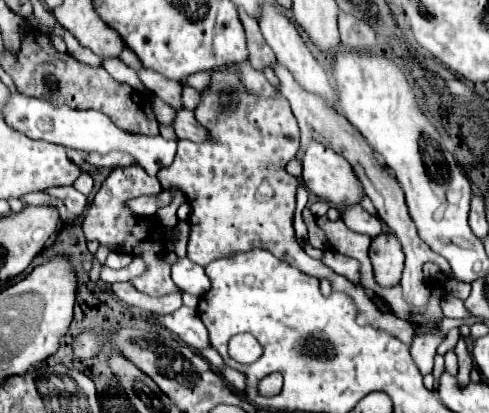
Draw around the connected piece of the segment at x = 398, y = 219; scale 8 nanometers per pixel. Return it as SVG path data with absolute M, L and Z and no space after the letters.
M276 64L276 66L274 66L274 72L276 72L276 76L278 76L280 82L282 82L280 92L282 92L282 96L290 102L292 112L294 112L296 122L298 122L298 128L300 128L302 140L300 140L300 150L298 150L298 154L296 154L296 160L302 162L304 146L308 146L308 142L314 140L314 142L320 142L320 144L324 144L324 146L336 150L336 154L342 154L342 156L350 162L350 166L354 168L354 172L358 174L358 178L360 178L360 182L362 182L362 186L364 186L366 196L368 196L368 198L372 200L372 204L376 206L380 220L386 222L386 226L392 230L392 234L394 234L394 236L400 240L400 244L402 244L402 250L404 250L404 256L406 256L404 274L402 274L402 282L400 282L404 300L406 300L410 306L424 308L424 306L428 304L428 298L430 298L430 284L428 284L428 278L422 274L422 266L424 266L426 262L434 262L434 264L438 264L438 266L446 266L448 262L446 262L442 256L438 256L436 252L432 252L432 250L428 248L428 244L418 236L418 230L416 230L416 226L414 226L414 222L412 222L412 218L410 218L410 214L408 214L408 208L406 208L406 202L404 202L404 192L402 192L400 184L388 174L388 170L384 170L384 166L380 164L378 156L376 156L374 150L368 146L368 142L364 140L364 136L362 136L360 132L356 132L354 126L352 126L342 114L338 114L336 110L332 110L320 96L310 94L310 92L306 92L304 88L300 88L300 86L296 84L296 80L292 78L292 74L290 74L284 66Z

